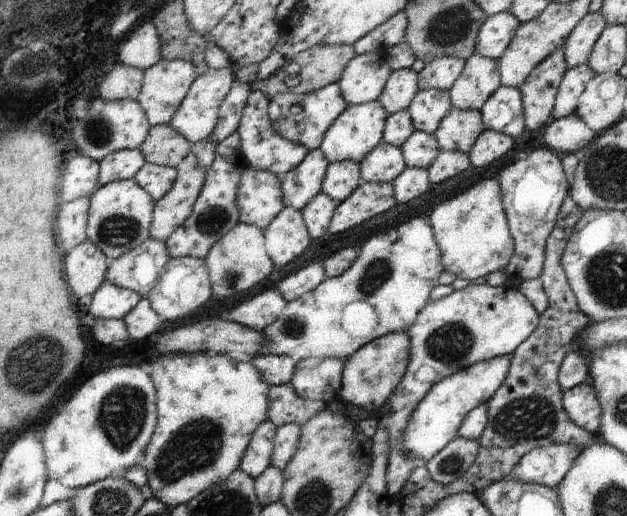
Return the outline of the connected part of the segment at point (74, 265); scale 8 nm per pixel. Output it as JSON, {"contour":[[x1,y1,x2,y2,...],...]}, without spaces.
{"contour":[[90,241,63,254,64,276,76,298,93,296,105,282,108,258]]}

